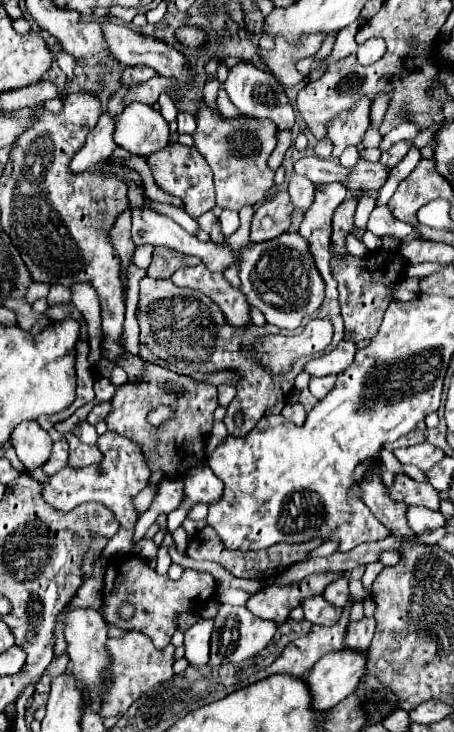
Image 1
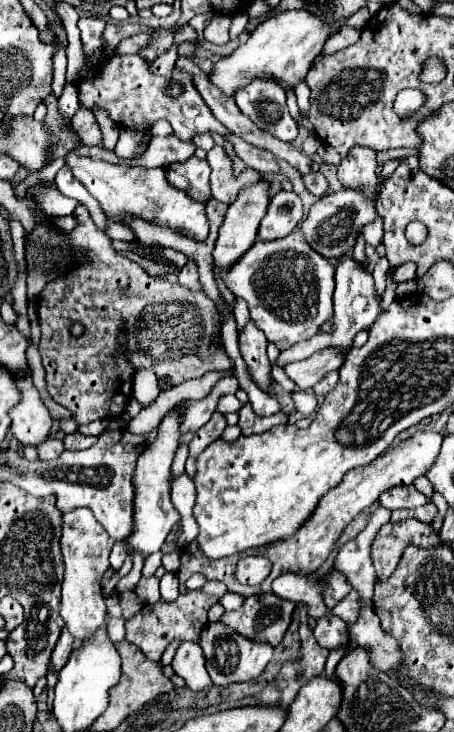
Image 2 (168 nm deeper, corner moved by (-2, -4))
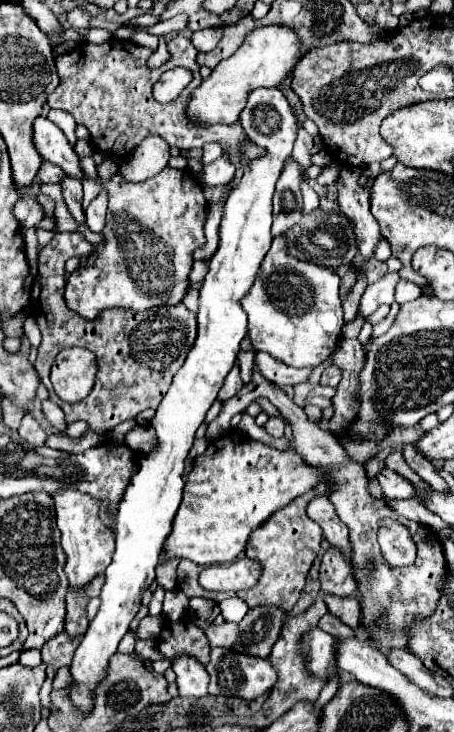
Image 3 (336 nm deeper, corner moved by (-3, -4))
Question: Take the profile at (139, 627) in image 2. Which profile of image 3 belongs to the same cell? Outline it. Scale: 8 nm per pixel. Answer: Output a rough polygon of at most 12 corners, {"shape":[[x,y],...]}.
{"shape":[[192,621],[164,627],[156,647],[180,655],[210,661],[206,635]]}

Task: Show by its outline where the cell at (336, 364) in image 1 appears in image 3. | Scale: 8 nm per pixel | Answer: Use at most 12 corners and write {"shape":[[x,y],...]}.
{"shape":[[262,351],[254,353],[254,365],[266,381],[280,387],[302,383],[308,369],[276,363]]}

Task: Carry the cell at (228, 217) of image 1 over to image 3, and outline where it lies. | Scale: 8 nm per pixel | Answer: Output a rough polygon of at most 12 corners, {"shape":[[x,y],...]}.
{"shape":[[248,95],[248,161],[200,287],[198,337],[118,511],[100,611],[72,661],[88,713],[182,501],[184,459],[246,337],[298,123]]}

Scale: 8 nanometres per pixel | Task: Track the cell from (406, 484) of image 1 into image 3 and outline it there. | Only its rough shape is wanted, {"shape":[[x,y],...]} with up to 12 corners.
{"shape":[[396,471],[376,475],[386,499],[414,497],[414,485]]}

